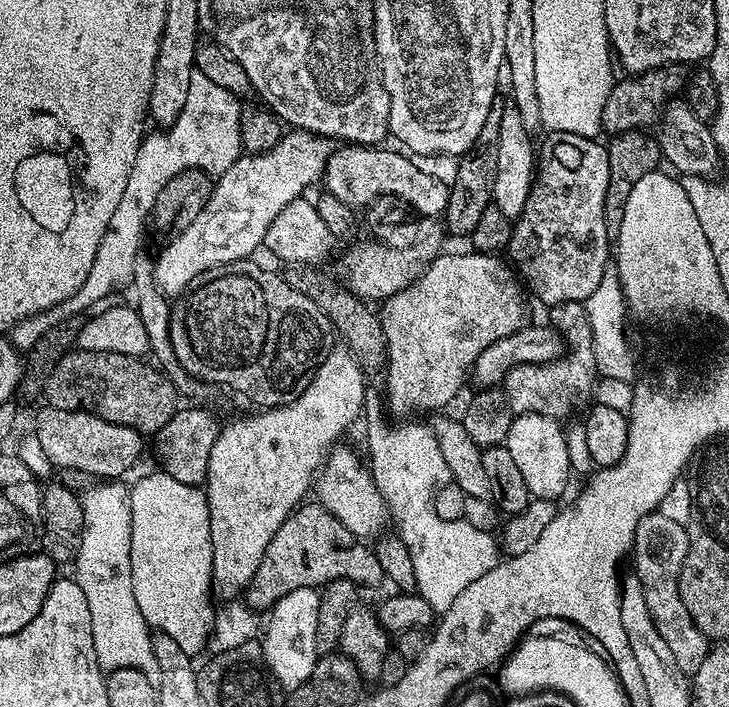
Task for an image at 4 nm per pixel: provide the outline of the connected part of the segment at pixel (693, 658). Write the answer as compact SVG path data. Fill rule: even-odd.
M659 510L644 515L635 527L634 574L642 582L643 598L649 607L650 616L654 619L655 629L665 639L669 649L673 651L679 668L687 676L696 674L702 666L710 647L706 636L702 635L690 618L690 612L682 608L682 598L678 592L678 578L681 577L682 564L689 550L689 534L685 525L671 521Z

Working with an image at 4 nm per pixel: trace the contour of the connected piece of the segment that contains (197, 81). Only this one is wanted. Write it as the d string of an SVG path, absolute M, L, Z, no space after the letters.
M193 69L190 90L186 94L186 105L179 112L178 118L167 130L160 128L156 130L158 132L151 131L142 139L138 154L134 158L134 166L130 170L130 178L126 178L126 190L106 226L106 234L102 234L102 242L98 242L98 254L94 254L94 266L90 266L86 282L82 282L82 286L78 286L74 295L63 300L58 306L18 321L8 334L9 340L17 349L27 352L51 327L71 323L71 316L80 316L95 309L99 300L106 299L111 292L116 292L119 288L127 289L131 285L132 267L136 256L142 252L142 246L136 240L144 236L144 224L146 228L162 186L170 182L170 178L191 168L198 168L201 172L209 174L219 174L242 155L241 107L241 101L233 92L222 90L222 86L214 86L210 78Z

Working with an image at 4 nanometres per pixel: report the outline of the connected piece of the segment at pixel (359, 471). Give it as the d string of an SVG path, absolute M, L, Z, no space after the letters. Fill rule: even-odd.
M333 447L329 451L328 459L317 475L314 484L314 492L318 494L317 501L359 539L379 537L391 521L386 500L379 494L369 467L363 461L361 464L350 449L340 447Z

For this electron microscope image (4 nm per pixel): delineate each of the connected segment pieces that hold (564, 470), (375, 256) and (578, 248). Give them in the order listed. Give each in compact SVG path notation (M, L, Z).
M521 412L509 423L508 438L506 447L510 450L510 455L514 457L514 463L517 464L522 478L526 481L529 493L533 497L541 500L555 501L556 496L564 492L564 479L570 476L568 466L568 438L565 429L560 429L561 421L555 416L543 416L537 412Z
M426 216L423 217L423 223L424 233L421 231L414 243L406 245L405 248L391 248L375 238L367 238L368 240L360 240L357 244L350 245L344 252L344 264L348 267L346 288L357 299L365 302L383 302L401 292L403 288L409 288L435 262L445 247L443 244L446 225L443 219Z
M548 132L545 137L538 144L530 198L526 198L522 214L514 221L506 256L514 265L527 291L531 295L533 292L545 306L562 302L586 302L601 291L604 271L607 268L609 271L610 268L610 241L606 236L603 218L603 204L606 202L607 184L610 182L608 149L603 143L599 144L599 139L582 134Z

